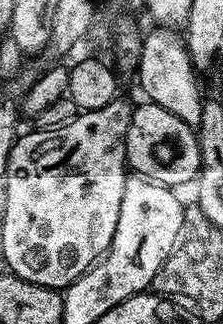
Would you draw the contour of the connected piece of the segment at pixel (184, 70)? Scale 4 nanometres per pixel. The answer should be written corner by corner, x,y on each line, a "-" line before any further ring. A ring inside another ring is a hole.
154,27
142,37
141,52
135,74
139,76
139,84
150,103
163,106
177,118
190,126
198,125
202,114
203,92
200,92
196,71
185,47
184,39
174,30

